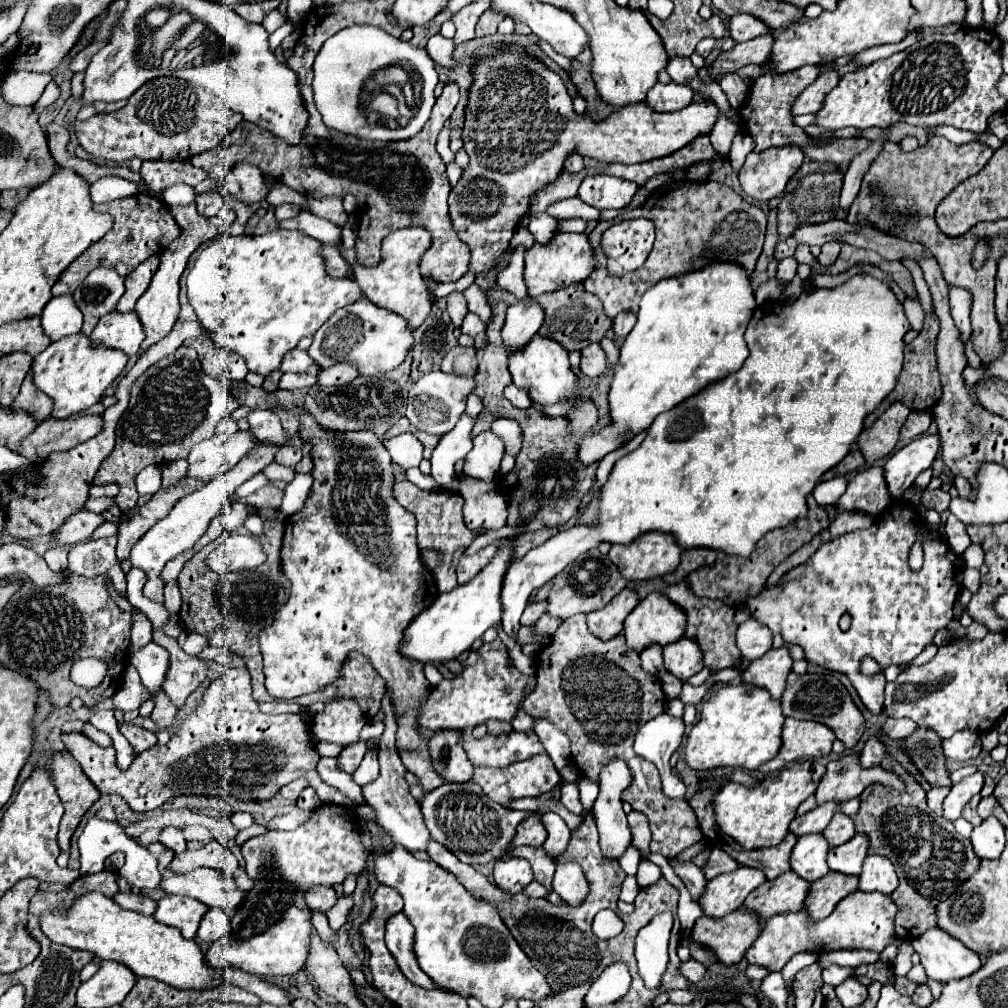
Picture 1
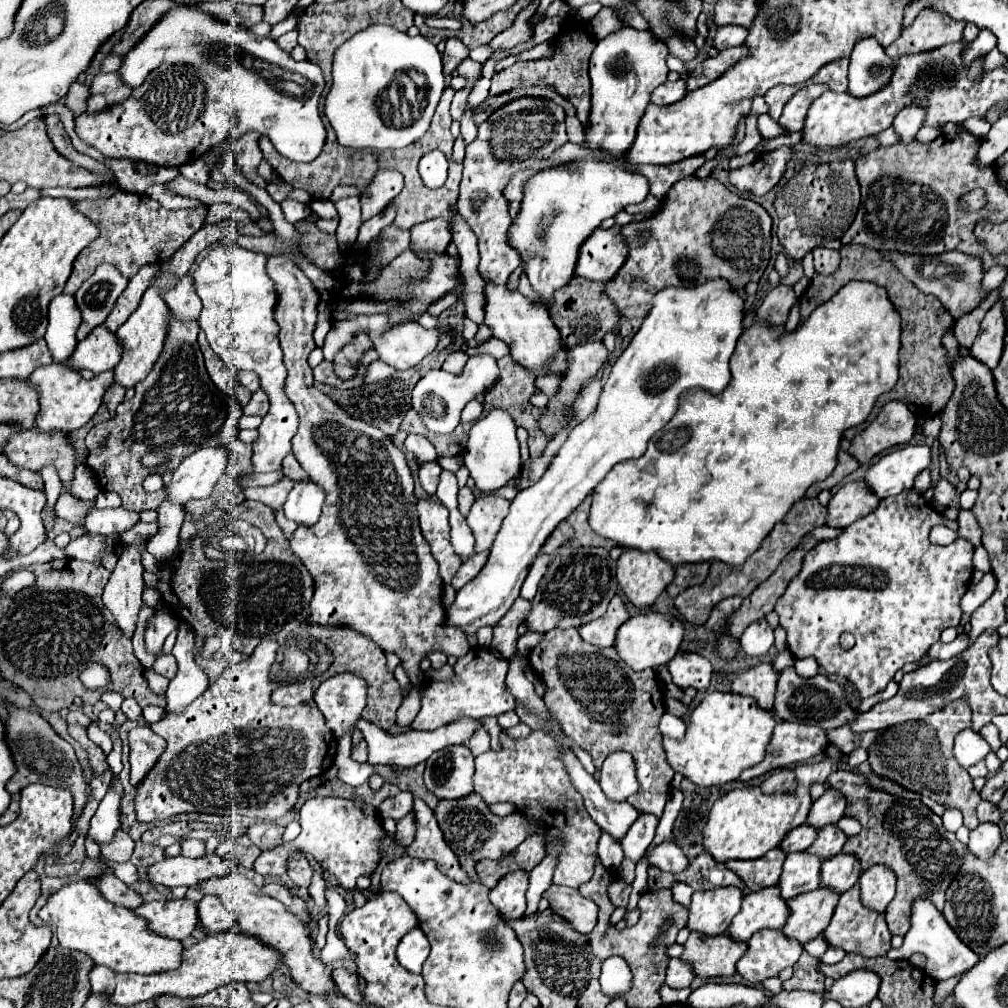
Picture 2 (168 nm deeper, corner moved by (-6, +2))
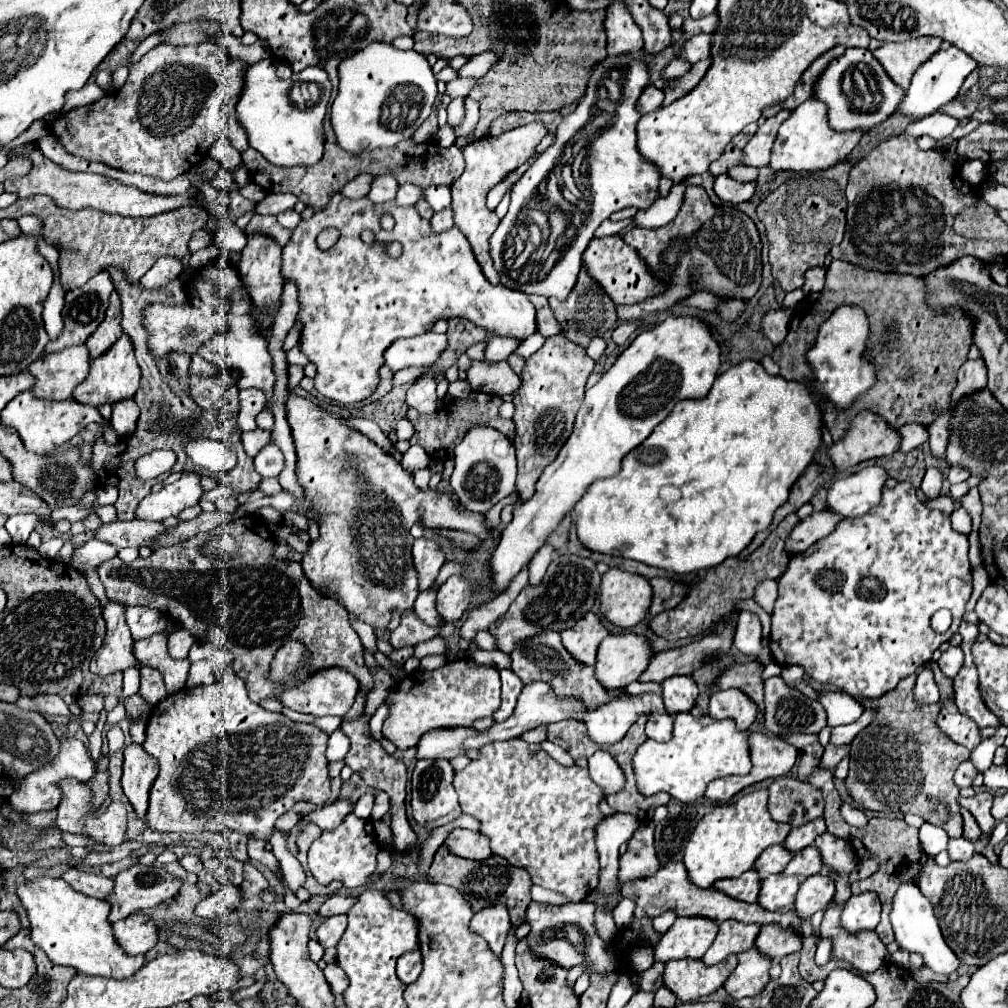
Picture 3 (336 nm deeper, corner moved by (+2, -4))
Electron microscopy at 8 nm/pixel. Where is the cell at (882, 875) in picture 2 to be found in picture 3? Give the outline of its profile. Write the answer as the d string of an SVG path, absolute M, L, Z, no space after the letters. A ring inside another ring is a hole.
M874 892L852 896L840 914L840 926L846 928L846 932L850 934L856 934L860 930L874 930L878 922L880 922L880 900Z

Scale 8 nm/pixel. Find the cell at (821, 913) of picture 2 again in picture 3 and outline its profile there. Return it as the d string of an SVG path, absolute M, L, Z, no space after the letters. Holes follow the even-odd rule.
M762 926L754 948L772 960L780 960L792 952L800 952L802 940L792 930L780 930L778 926Z

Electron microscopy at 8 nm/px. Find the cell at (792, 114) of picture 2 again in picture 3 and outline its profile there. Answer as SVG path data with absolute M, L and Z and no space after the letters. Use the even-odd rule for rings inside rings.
M780 110L776 116L768 118L758 132L748 140L748 144L742 148L742 160L740 164L744 166L754 166L754 168L762 168L768 164L770 160L770 150L772 150L772 142L776 138L776 132L780 128L780 124L790 116L790 110Z

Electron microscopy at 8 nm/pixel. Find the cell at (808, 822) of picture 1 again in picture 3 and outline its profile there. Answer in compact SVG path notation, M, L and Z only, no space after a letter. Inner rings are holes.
M782 844L770 846L770 850L762 852L760 858L758 858L758 862L754 862L754 870L758 872L760 880L764 880L764 878L768 878L770 874L780 874L780 872L786 868L786 864L790 862L792 856L794 856L794 854L788 852Z

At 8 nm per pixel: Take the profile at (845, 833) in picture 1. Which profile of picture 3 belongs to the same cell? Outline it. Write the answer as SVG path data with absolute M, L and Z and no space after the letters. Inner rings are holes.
M808 846L804 848L802 852L794 854L794 858L790 860L790 864L784 868L784 876L802 876L802 878L808 878L808 876L814 876L818 874L822 868L822 858L820 858L820 852L814 848L814 846Z

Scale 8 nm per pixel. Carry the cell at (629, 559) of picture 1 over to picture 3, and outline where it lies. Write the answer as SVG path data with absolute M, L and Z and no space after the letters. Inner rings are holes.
M610 568L600 582L600 612L620 628L634 628L648 614L650 582L638 574Z

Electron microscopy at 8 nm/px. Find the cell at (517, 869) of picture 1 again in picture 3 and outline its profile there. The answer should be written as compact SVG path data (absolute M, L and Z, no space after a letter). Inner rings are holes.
M492 906L492 908L484 908L480 912L474 914L474 918L470 920L470 926L474 930L474 934L482 936L486 940L486 944L490 946L490 950L494 954L502 954L502 948L506 944L506 936L510 932L510 918L508 918L508 908L506 906Z

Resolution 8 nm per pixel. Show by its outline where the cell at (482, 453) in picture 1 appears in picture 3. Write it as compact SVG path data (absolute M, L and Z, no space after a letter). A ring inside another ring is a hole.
M474 426L456 446L454 460L456 466L450 476L450 486L458 502L468 510L486 512L496 502L500 502L502 498L514 492L516 454L514 454L514 444L506 438L506 434L500 434L490 426Z

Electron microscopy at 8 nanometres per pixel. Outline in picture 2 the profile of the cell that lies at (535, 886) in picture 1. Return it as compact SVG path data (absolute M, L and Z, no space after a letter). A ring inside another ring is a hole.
M552 884L542 896L548 898L550 904L554 906L554 912L570 920L578 932L588 934L596 926L598 906L592 900L582 898L578 890Z

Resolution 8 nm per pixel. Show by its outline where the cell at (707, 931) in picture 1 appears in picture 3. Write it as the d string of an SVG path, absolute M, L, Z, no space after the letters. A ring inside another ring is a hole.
M730 956L716 966L704 966L702 960L674 960L666 964L662 984L674 992L680 1002L692 1002L716 992L730 972L734 972L736 962L736 956Z

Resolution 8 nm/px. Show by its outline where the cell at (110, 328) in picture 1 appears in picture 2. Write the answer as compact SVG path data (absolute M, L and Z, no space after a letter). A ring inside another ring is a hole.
M104 324L94 328L82 342L78 342L72 358L66 362L72 370L92 370L94 374L110 370L122 358L122 348L118 348L118 334L110 332Z

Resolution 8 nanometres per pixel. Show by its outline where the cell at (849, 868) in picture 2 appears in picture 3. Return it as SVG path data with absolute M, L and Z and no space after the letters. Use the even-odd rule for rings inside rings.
M820 874L806 878L800 884L800 890L796 894L796 902L794 902L796 916L810 918L814 912L824 910L828 906L828 902L832 900L834 892L836 892L836 888L830 878L820 876Z

